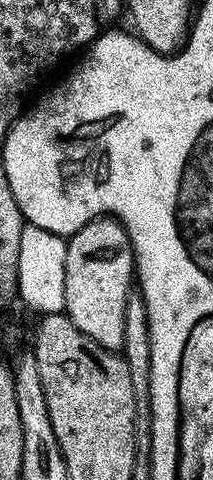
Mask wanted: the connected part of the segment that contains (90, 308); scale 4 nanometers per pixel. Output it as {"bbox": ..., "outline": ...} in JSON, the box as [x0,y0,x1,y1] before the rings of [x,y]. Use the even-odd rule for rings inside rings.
{"bbox":[64,216,136,351],"outline":[[[103,216],[84,224],[77,232],[69,235],[66,243],[66,267],[64,268],[64,313],[96,344],[105,350],[121,351],[124,344],[124,310],[132,293],[132,283],[136,278],[134,249],[130,246],[128,232],[113,216]]]}

